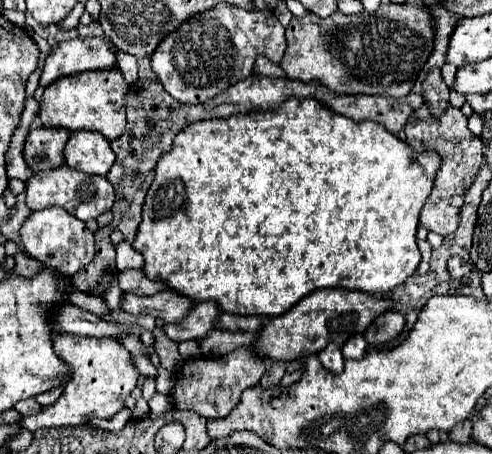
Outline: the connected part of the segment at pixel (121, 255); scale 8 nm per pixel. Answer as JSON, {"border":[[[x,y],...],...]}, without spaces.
{"border":[[[122,241],[122,243],[116,245],[116,265],[118,265],[120,271],[128,269],[128,267],[130,269],[142,269],[144,259],[142,259],[142,255],[138,251],[132,249],[130,243]]]}

